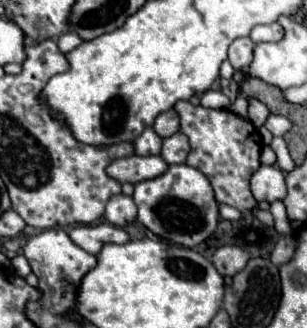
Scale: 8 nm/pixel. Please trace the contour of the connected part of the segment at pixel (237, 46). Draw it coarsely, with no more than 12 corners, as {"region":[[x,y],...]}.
{"region":[[250,37],[232,41],[228,61],[246,71],[252,63],[254,43]]}

